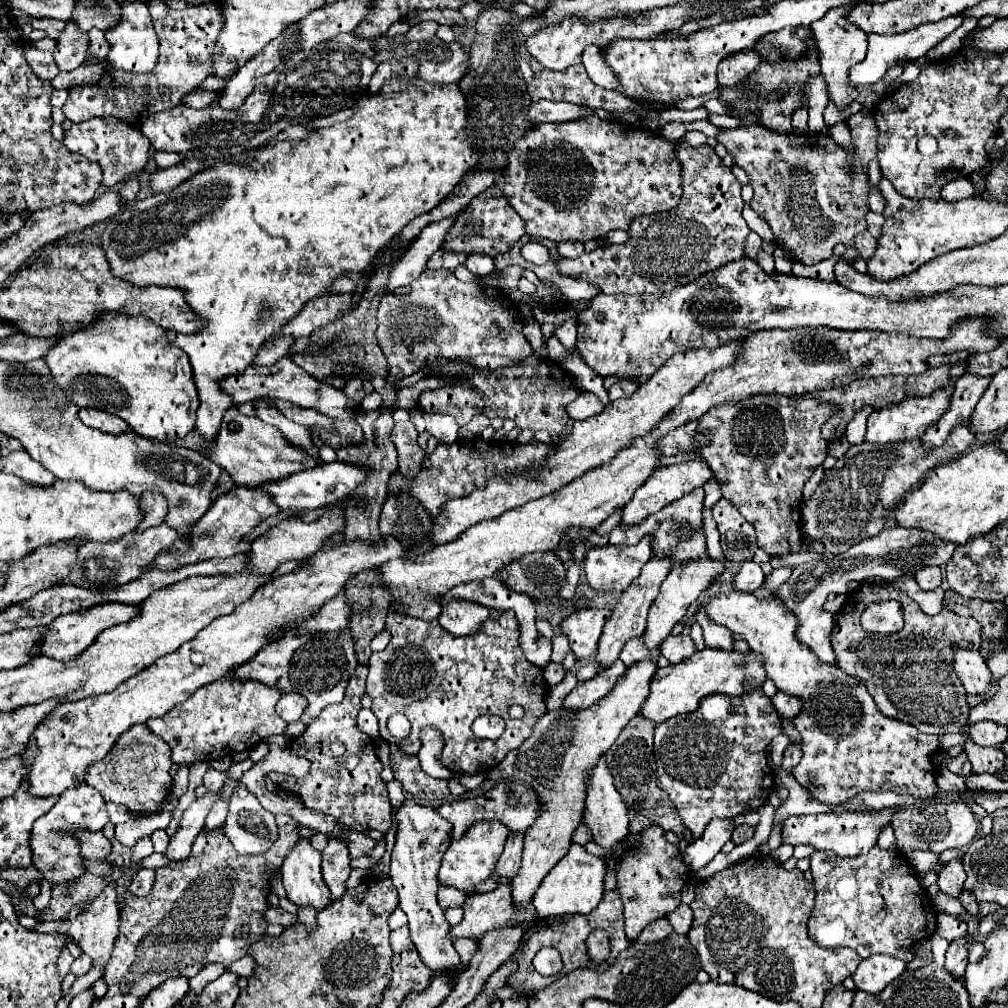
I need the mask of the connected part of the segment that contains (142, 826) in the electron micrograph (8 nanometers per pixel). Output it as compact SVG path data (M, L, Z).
M162 811L156 817L154 815L152 817L142 817L142 819L132 817L126 823L116 825L116 839L122 845L134 847L138 843L138 839L142 839L146 835L152 835L156 829L166 829L170 819L172 819L172 813L168 813L168 811Z

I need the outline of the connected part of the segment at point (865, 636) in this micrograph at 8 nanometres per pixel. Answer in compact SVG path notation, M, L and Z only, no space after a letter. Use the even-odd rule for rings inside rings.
M866 583L860 589L848 593L844 607L836 613L836 627L832 631L832 647L838 655L836 665L862 679L870 689L878 709L894 719L914 725L922 733L946 735L962 733L966 739L966 753L974 773L996 773L1004 765L1004 751L1000 747L978 747L970 739L968 723L968 701L966 691L958 675L954 675L954 651L966 649L982 653L982 627L972 617L956 615L950 609L942 609L938 615L926 615L914 599L904 591L890 585ZM896 599L904 609L904 627L896 635L868 633L860 625L860 615L868 603Z

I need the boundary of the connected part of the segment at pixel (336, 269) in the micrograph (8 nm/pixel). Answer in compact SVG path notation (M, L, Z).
M390 79L388 83L382 85L382 89L376 95L372 95L372 97L364 95L362 97L356 105L356 113L348 121L334 123L326 129L318 129L308 139L304 139L302 143L296 143L296 145L292 141L280 141L274 147L272 145L262 147L262 151L258 149L256 159L252 159L252 163L248 163L246 167L238 167L234 163L220 161L216 167L210 167L210 169L194 175L192 179L184 181L182 185L178 185L170 193L158 193L158 195L152 195L148 199L132 201L132 205L124 207L126 211L122 211L110 219L110 225L106 227L106 231L102 235L102 249L106 251L106 259L108 259L114 275L118 275L120 279L126 279L134 285L168 285L168 287L182 289L186 303L198 313L198 317L204 317L208 321L208 325L202 327L202 331L198 331L198 335L184 335L184 333L176 333L176 331L166 331L166 337L170 339L170 343L178 343L178 347L188 355L192 369L194 369L194 383L196 383L196 389L200 395L198 421L196 421L200 435L204 435L206 439L212 439L220 429L220 421L222 421L224 411L228 407L232 407L232 397L228 397L220 391L218 379L246 371L246 367L252 365L254 355L260 351L262 343L266 343L268 339L278 335L278 331L282 331L282 327L290 319L294 319L294 315L298 315L298 311L302 311L302 307L310 299L314 299L318 295L330 295L332 291L328 287L338 277L342 277L350 271L362 273L374 261L374 257L384 247L388 247L396 239L396 235L414 217L420 217L420 215L432 211L446 195L450 195L454 191L454 187L458 185L462 175L478 163L480 157L472 149L468 137L464 135L464 127L466 127L466 99L464 99L462 91L458 89L458 85L424 83L420 79L416 79L414 83Z

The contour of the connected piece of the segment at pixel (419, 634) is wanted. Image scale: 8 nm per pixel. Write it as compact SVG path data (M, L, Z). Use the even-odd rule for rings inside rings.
M502 611L500 619L488 619L486 631L478 631L476 635L466 637L454 637L443 629L438 620L425 621L408 617L404 613L388 613L384 629L392 635L392 641L388 647L380 653L372 653L368 661L368 679L366 679L366 693L372 699L372 711L378 717L380 723L380 735L388 743L396 743L404 753L414 755L420 747L420 731L422 727L436 727L444 735L444 748L441 754L441 762L454 773L484 773L492 767L496 767L508 751L518 749L522 741L526 741L532 735L534 725L538 719L546 713L544 697L548 693L548 687L542 679L542 669L534 667L522 653L518 645L518 619L514 611ZM522 703L524 717L522 719L510 719L508 705ZM392 713L404 713L410 723L412 731L404 741L396 741L390 737L386 729L386 721ZM490 713L490 715L502 715L506 719L506 731L496 741L480 739L472 733L472 723L476 717Z

